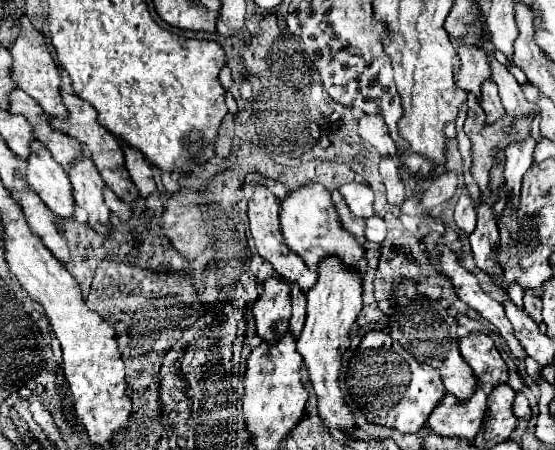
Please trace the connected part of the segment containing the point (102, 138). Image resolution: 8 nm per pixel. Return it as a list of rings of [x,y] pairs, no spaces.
[[[60,90],[60,96],[68,110],[68,116],[66,118],[50,116],[50,124],[56,130],[76,138],[78,142],[84,142],[92,152],[92,160],[98,170],[124,168],[122,148],[118,146],[118,140],[114,140],[114,136],[110,136],[106,128],[102,128],[102,124],[96,118],[96,110],[86,100],[78,98],[74,92]]]

